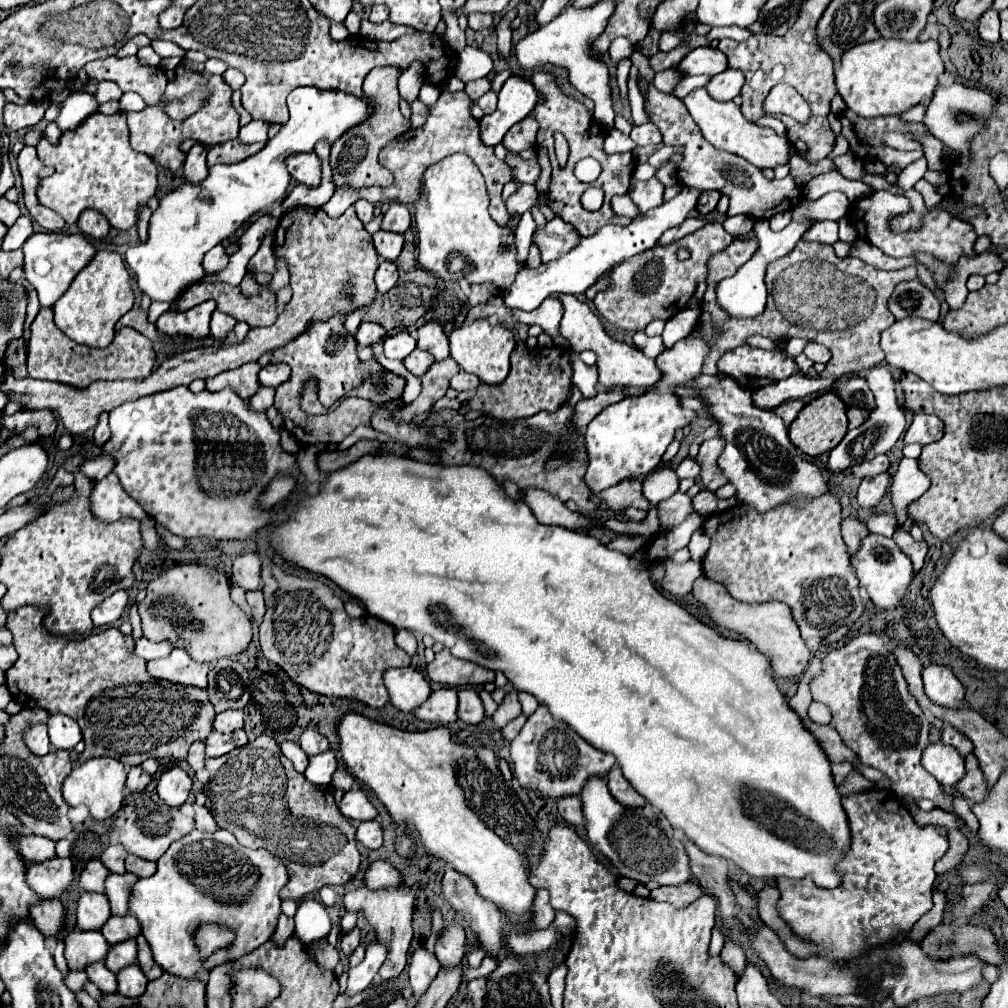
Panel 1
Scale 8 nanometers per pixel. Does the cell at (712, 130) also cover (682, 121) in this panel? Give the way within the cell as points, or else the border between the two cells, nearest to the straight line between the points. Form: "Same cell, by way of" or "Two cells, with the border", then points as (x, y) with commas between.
Two cells, with the border (682, 99), (683, 104), (685, 104), (691, 116), (695, 119), (703, 136), (715, 148), (736, 154), (747, 160), (748, 163), (761, 169)

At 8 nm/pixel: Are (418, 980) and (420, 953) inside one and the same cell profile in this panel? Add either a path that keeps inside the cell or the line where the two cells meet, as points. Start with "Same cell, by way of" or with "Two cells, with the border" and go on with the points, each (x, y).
Same cell, by way of (420, 967)

